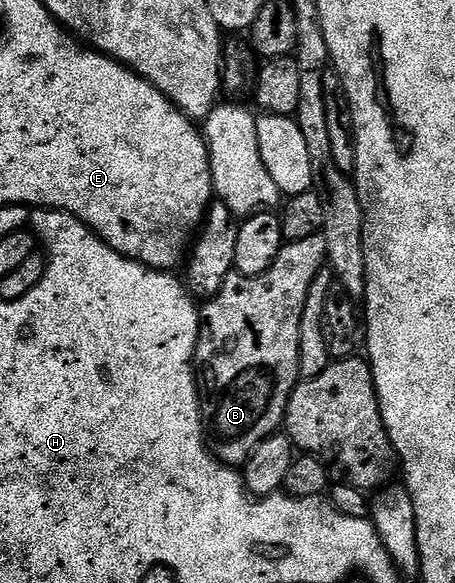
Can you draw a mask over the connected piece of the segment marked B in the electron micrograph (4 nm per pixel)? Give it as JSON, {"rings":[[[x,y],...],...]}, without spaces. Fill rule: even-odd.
{"rings":[[[323,233],[289,242],[280,249],[278,260],[274,260],[266,272],[253,278],[235,272],[228,274],[220,291],[203,303],[194,373],[198,379],[200,415],[208,449],[226,466],[236,468],[247,462],[254,448],[284,425],[292,390],[301,381],[298,344],[306,296],[310,284],[314,284],[314,276],[325,269],[327,256]]]}

